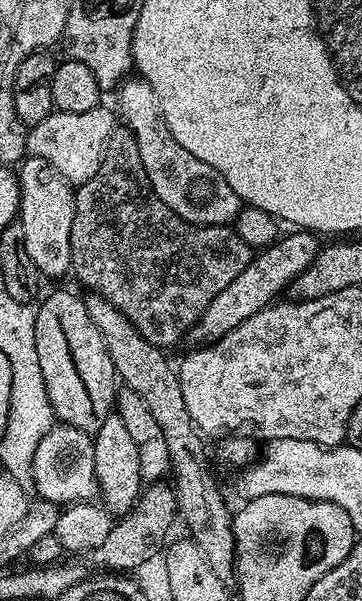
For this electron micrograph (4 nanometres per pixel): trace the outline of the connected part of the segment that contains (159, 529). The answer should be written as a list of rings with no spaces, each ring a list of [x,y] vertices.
[[[170,484],[149,485],[140,492],[137,507],[122,514],[112,524],[109,535],[105,535],[105,543],[91,550],[89,560],[93,564],[108,565],[111,568],[108,570],[111,571],[139,569],[159,548],[159,552],[164,548],[168,540],[167,532],[170,531],[171,524],[177,521],[179,504],[175,498],[175,490]]]

